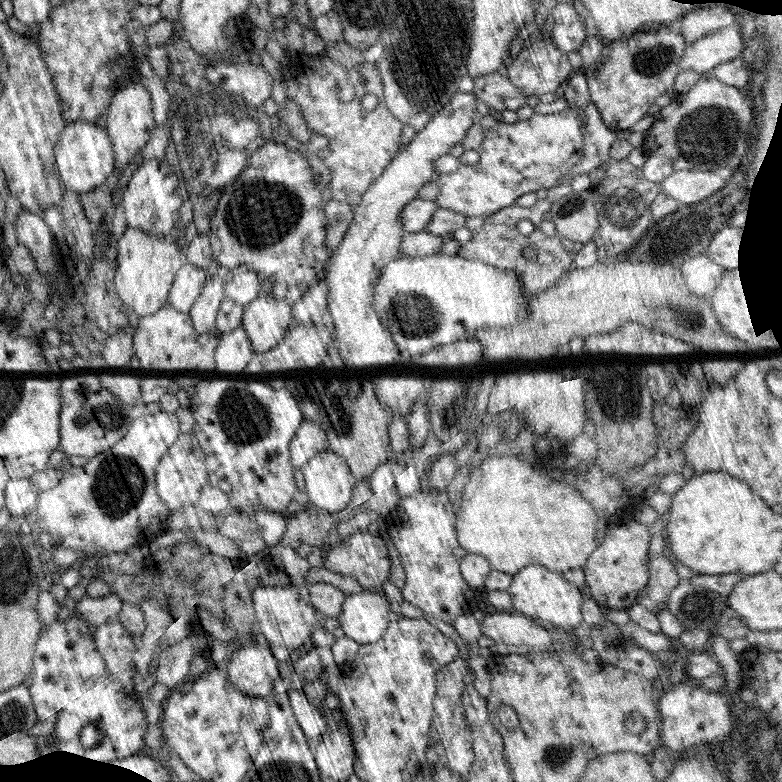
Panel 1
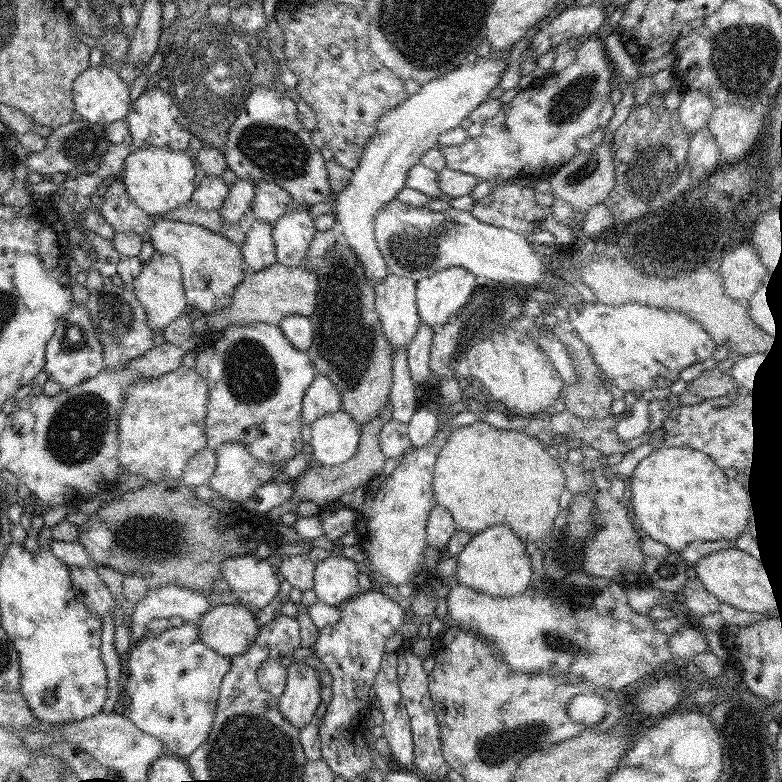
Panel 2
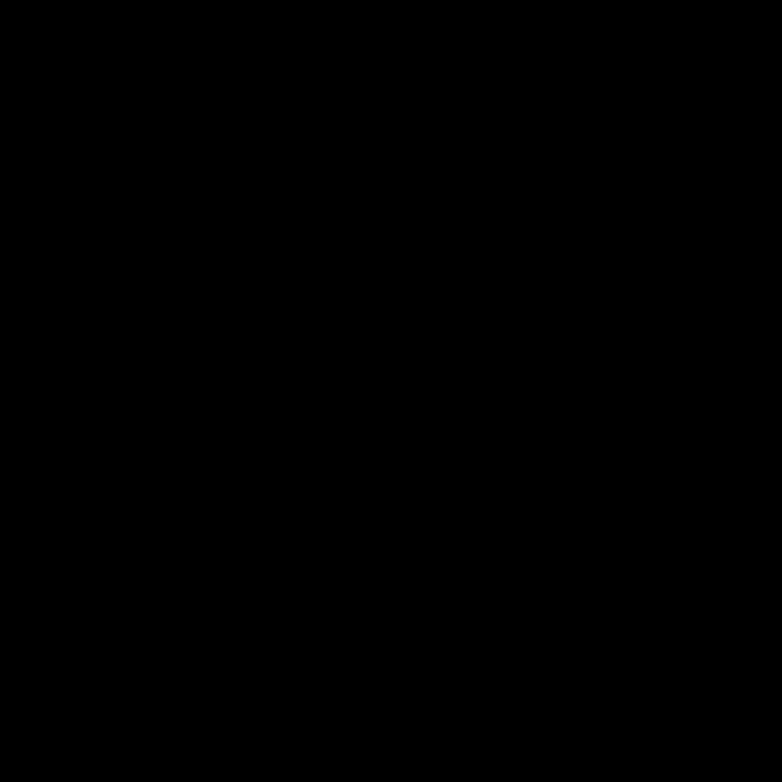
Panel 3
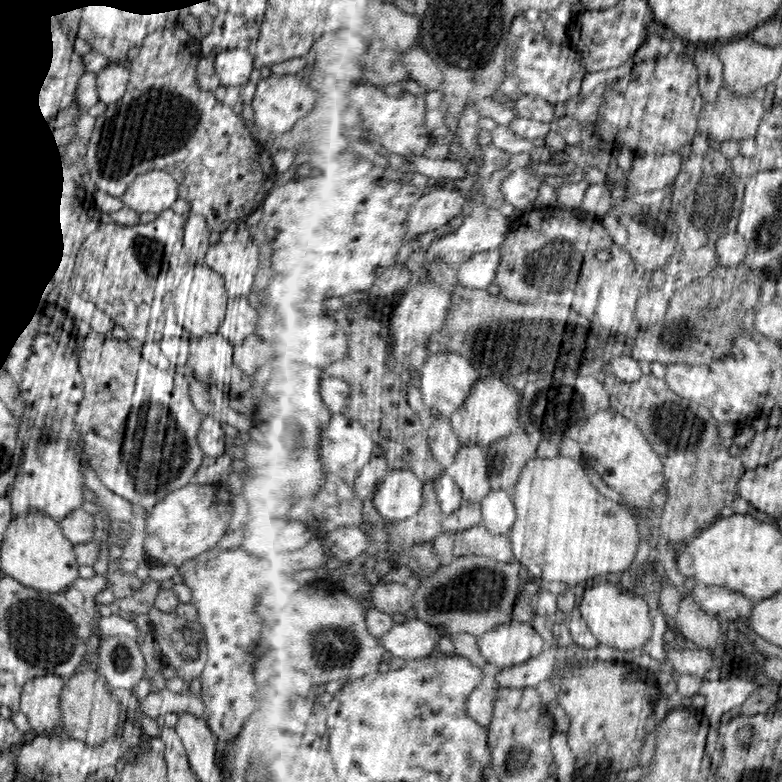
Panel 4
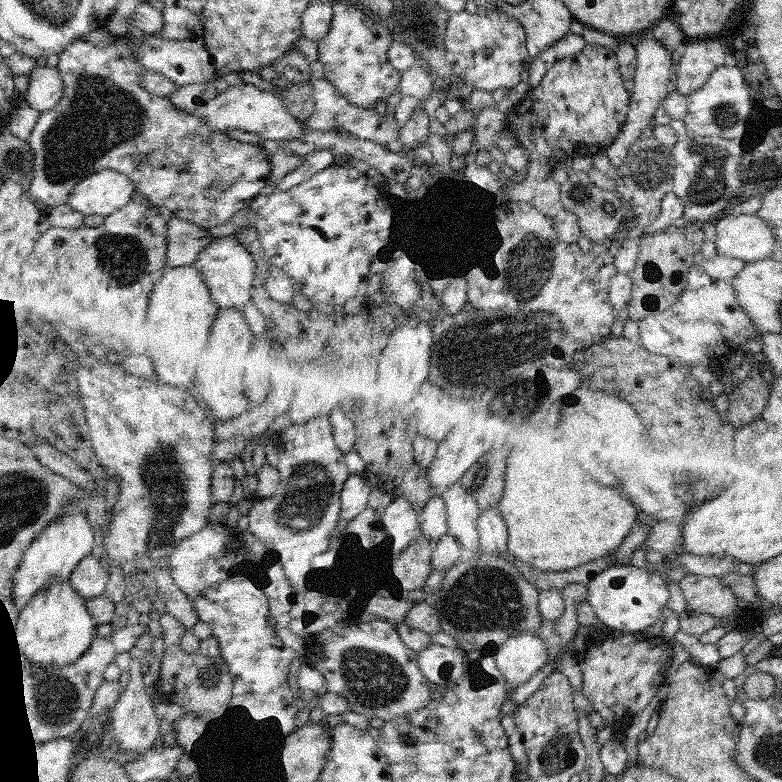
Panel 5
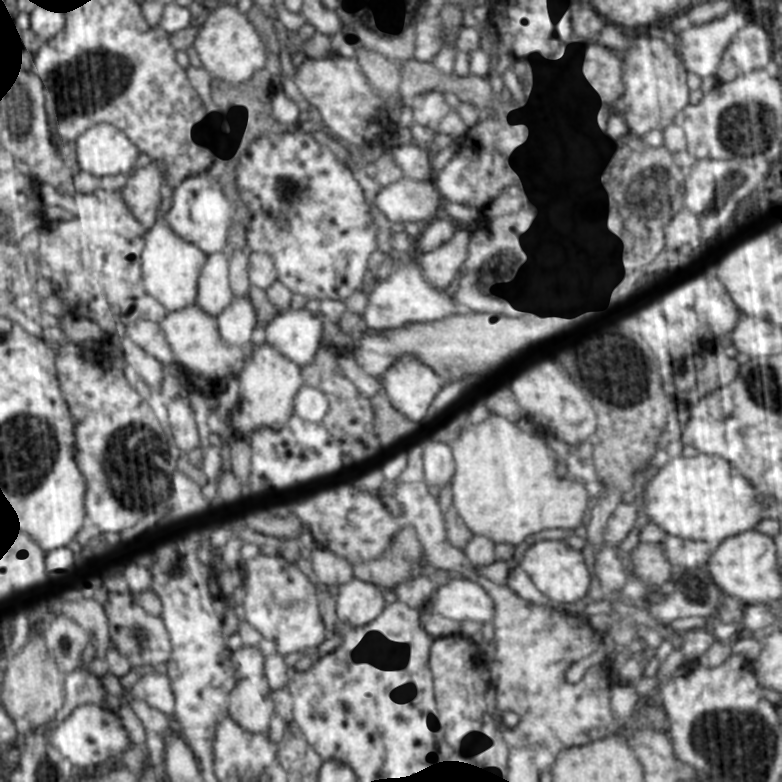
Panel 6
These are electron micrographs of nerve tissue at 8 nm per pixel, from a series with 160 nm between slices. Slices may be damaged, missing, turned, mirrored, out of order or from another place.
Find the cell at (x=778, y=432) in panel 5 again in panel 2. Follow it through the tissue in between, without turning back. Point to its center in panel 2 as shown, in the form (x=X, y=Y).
(x=728, y=427)

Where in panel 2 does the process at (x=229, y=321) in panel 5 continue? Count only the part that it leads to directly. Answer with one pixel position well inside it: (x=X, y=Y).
(x=210, y=195)

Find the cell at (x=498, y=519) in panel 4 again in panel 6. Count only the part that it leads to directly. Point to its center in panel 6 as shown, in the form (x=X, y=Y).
(x=438, y=460)

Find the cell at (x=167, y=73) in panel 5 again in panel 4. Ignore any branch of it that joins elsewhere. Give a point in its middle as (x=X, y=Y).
(x=235, y=67)

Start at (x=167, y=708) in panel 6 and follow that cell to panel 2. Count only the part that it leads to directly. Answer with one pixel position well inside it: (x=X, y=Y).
(x=168, y=601)

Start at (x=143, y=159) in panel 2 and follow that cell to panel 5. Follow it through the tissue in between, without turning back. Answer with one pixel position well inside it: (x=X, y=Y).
(x=181, y=314)

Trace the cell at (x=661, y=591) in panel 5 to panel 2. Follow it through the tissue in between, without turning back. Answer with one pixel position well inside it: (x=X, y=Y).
(x=493, y=561)

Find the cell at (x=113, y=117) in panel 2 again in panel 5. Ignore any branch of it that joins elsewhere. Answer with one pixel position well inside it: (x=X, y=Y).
(x=102, y=194)

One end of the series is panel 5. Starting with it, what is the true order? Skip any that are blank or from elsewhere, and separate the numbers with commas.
5, 4, 6, 1, 2

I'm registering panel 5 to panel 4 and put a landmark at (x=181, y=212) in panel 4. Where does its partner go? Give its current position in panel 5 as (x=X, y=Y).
(x=152, y=206)

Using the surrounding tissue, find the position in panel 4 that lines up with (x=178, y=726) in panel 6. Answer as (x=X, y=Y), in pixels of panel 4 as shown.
(x=213, y=727)

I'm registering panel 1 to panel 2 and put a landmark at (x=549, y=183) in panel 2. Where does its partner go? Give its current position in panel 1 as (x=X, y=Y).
(x=548, y=209)

